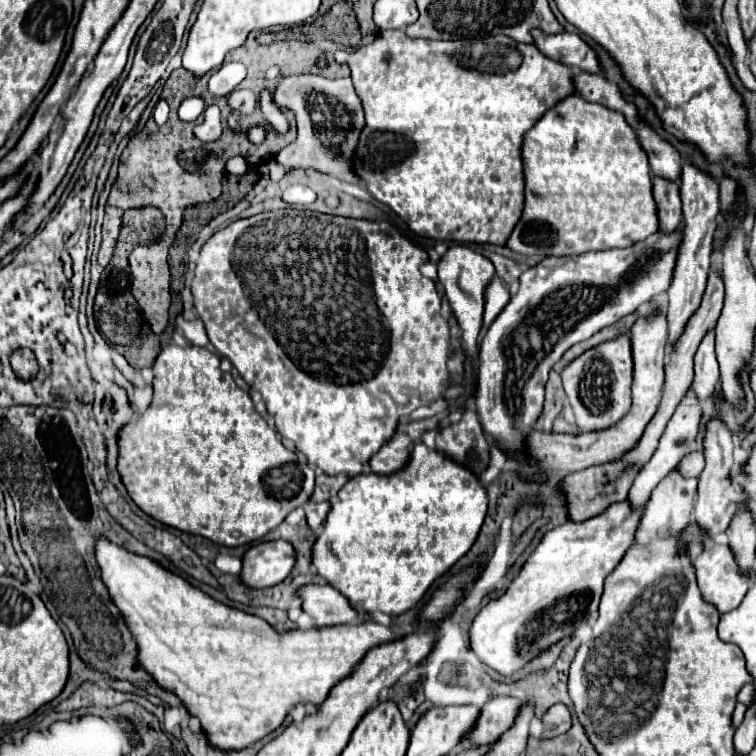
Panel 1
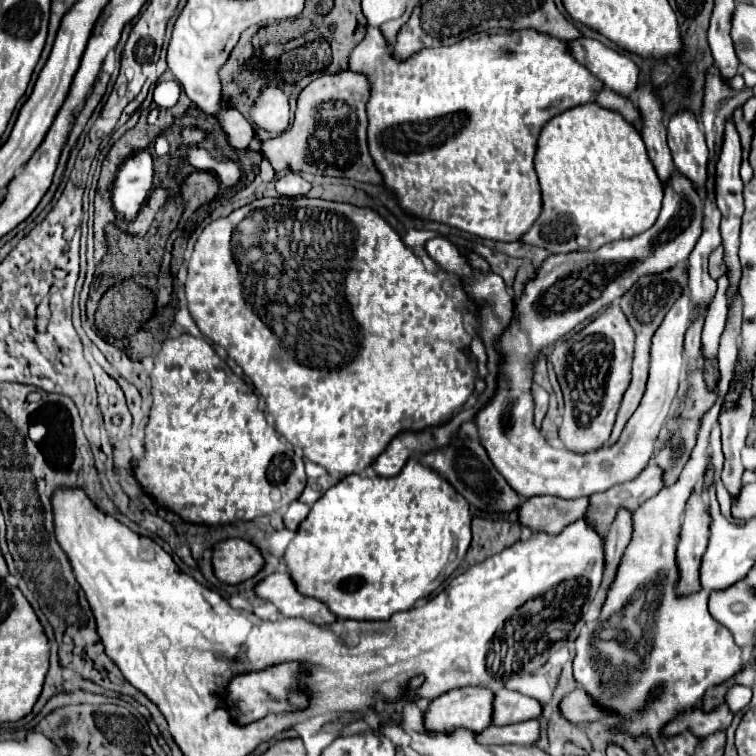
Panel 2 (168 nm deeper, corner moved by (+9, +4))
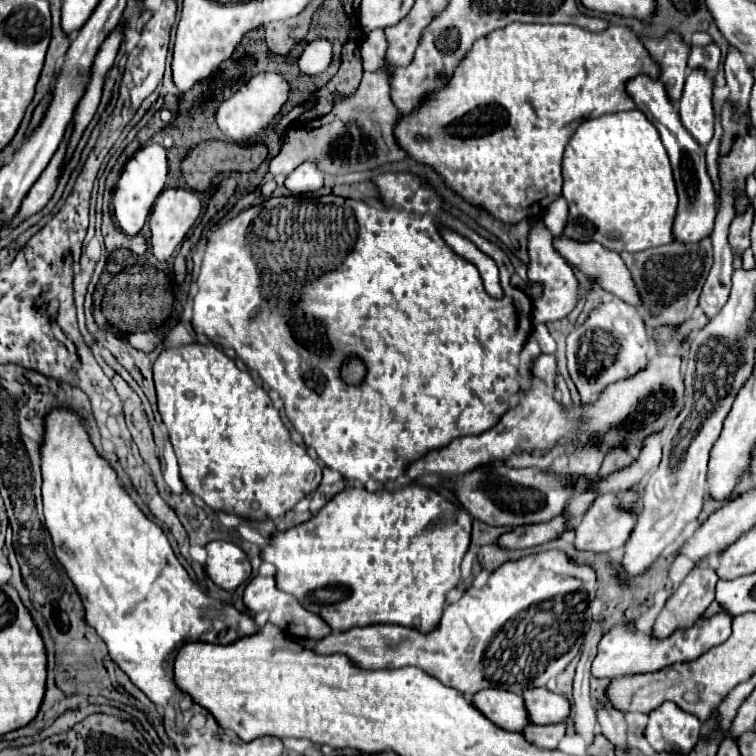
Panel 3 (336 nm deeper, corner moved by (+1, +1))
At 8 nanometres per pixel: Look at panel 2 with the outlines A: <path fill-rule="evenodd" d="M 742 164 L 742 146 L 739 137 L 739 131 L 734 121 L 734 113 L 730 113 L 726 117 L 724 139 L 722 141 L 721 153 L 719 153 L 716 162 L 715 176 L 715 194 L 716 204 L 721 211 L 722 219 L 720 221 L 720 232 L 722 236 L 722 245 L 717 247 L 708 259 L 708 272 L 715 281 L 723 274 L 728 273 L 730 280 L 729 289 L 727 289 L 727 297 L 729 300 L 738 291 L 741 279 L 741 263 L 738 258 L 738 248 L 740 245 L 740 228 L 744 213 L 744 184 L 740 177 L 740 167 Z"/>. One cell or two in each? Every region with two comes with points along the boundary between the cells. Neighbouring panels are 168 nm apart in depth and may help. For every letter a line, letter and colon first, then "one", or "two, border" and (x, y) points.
A: two, border (723, 244), (725, 258), (728, 272)

